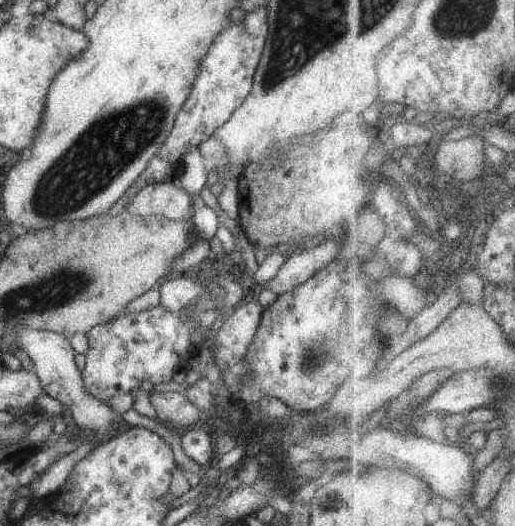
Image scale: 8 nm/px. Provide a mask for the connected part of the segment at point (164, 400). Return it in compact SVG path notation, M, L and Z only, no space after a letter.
M157 392L149 397L159 418L172 431L186 430L200 419L200 410L184 395L178 392Z

